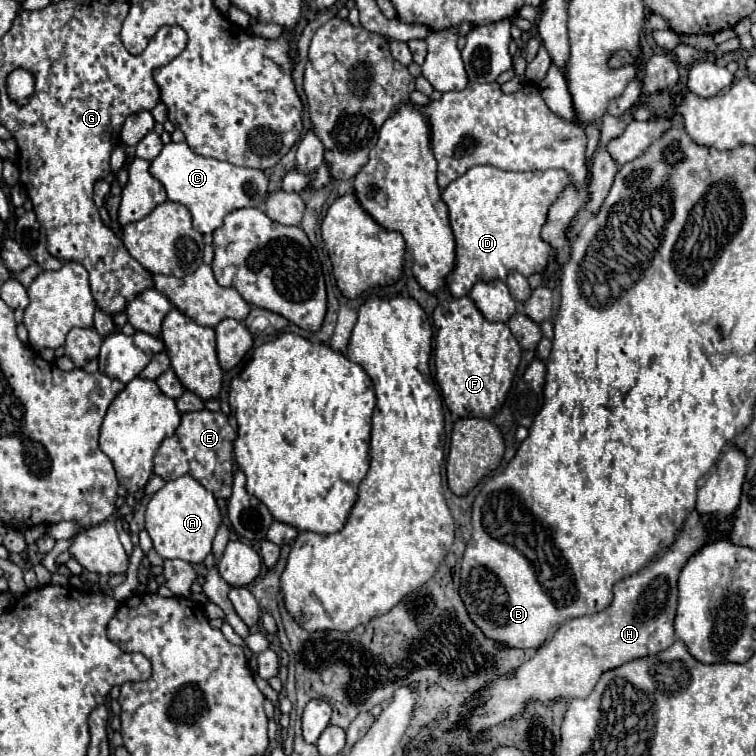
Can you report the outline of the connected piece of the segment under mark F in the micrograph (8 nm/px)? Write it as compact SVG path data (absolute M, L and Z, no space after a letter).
M469 297L461 299L445 299L437 305L433 313L435 329L437 329L437 339L435 339L435 377L437 385L441 389L443 401L447 409L455 417L495 417L505 403L505 397L511 389L519 359L521 359L521 347L511 335L507 323L491 323L487 321L481 311L475 307L475 303Z

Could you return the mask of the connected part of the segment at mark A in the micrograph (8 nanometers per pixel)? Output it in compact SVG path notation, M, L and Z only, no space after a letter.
M183 475L175 481L167 481L151 497L145 511L145 529L153 539L155 551L163 559L183 559L191 565L201 565L211 553L211 543L221 521L223 517L213 493L209 493L199 481L189 475Z

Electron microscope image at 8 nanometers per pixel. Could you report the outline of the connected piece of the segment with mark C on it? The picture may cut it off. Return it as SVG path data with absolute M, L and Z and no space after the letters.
M187 143L165 145L163 151L151 161L151 173L163 183L169 201L183 203L191 211L193 225L201 233L213 233L221 227L227 213L243 207L259 207L269 197L269 177L261 169L239 167L227 161L197 155Z

